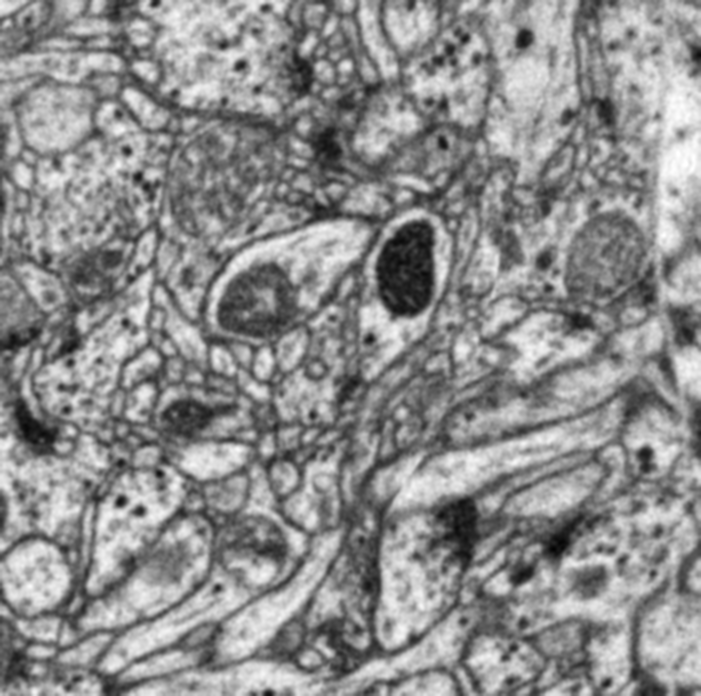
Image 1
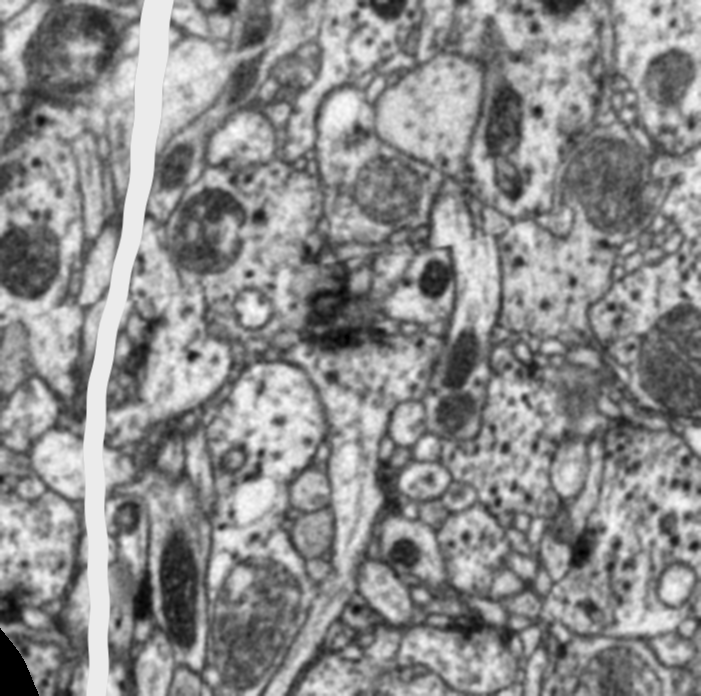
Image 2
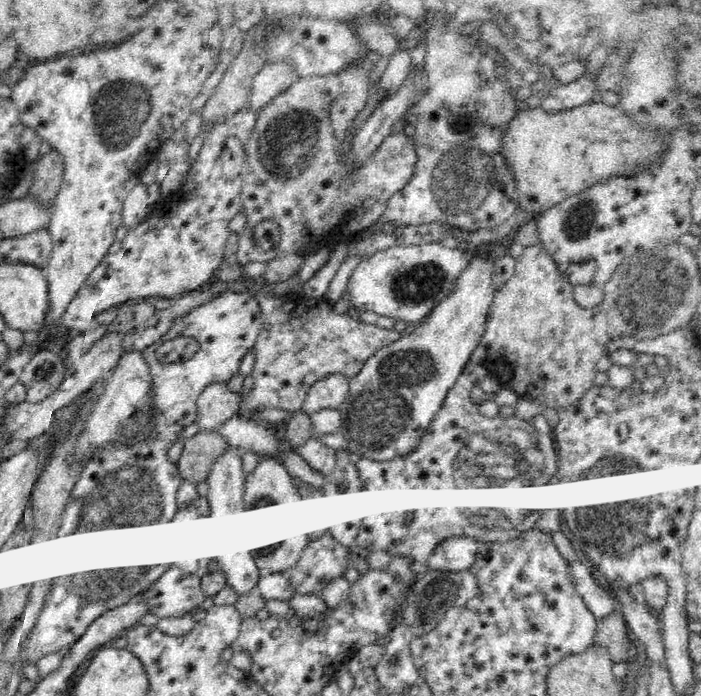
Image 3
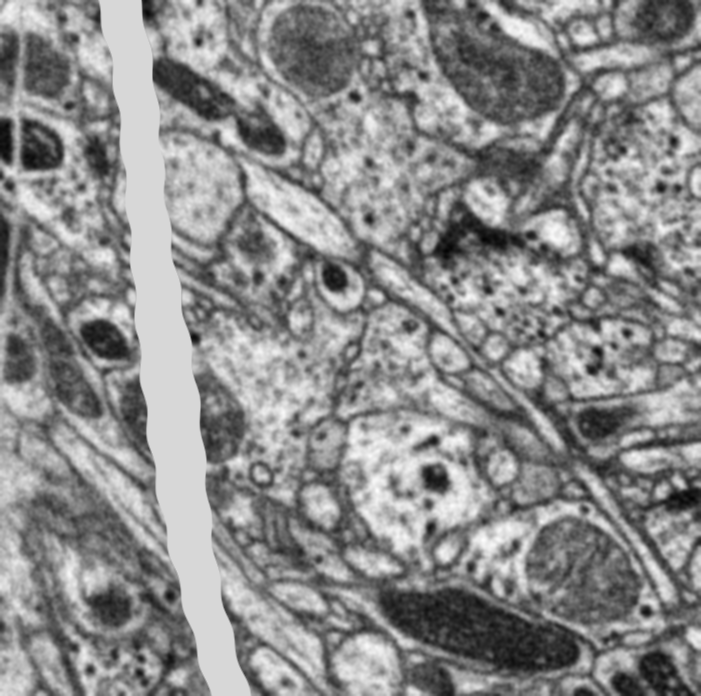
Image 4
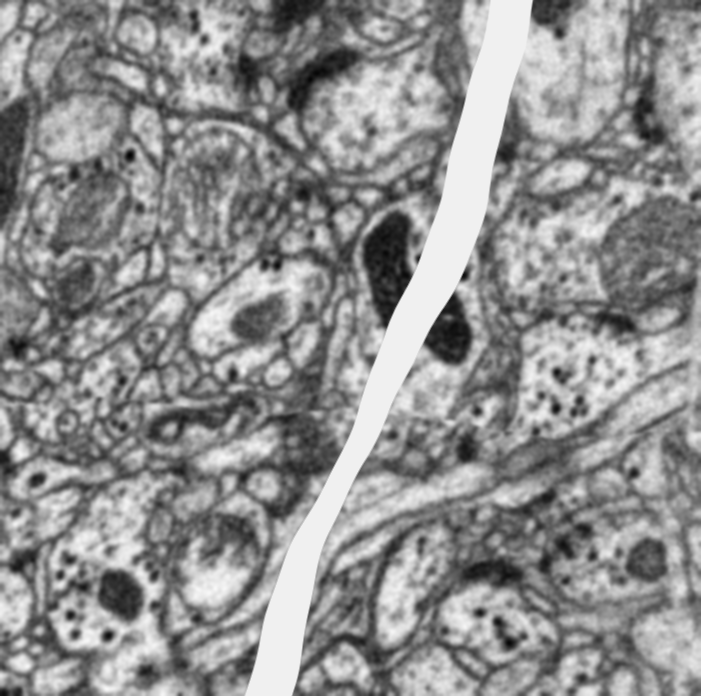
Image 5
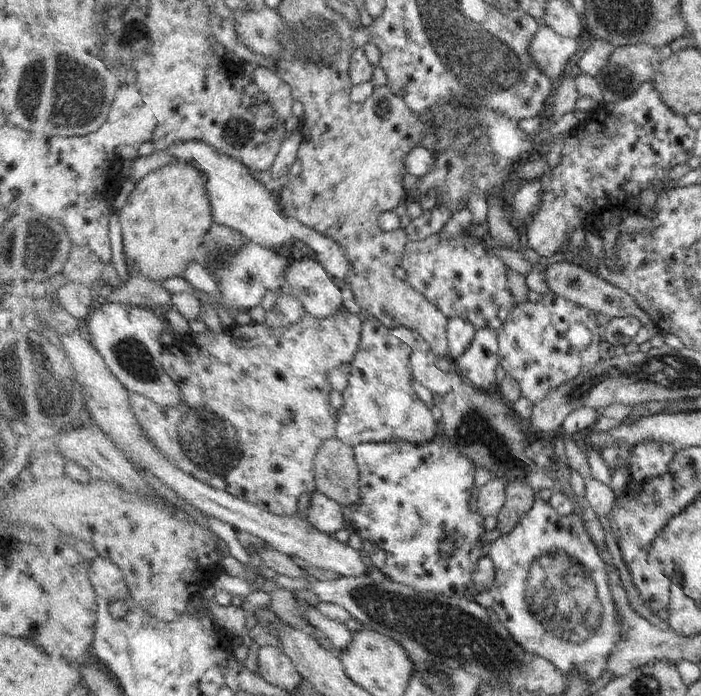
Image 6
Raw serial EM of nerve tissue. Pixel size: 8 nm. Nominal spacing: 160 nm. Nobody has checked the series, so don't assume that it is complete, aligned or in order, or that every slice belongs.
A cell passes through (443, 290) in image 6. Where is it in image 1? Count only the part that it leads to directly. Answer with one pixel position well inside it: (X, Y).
(195, 237)

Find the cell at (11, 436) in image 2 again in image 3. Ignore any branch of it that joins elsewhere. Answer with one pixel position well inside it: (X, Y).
(34, 250)

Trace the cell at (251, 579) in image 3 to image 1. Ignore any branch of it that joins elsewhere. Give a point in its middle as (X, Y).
(203, 461)

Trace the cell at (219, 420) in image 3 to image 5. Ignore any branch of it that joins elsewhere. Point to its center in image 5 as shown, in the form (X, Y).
(263, 485)

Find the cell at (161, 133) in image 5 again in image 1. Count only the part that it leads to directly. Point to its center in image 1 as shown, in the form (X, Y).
(151, 117)

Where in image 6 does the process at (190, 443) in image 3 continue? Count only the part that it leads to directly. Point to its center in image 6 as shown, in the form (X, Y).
(519, 500)

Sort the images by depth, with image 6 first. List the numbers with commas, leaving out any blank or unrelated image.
6, 4, 2, 3, 1, 5

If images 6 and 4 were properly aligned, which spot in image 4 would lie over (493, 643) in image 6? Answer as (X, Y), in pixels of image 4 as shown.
(506, 628)

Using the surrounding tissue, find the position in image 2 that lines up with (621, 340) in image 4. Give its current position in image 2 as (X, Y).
(505, 562)

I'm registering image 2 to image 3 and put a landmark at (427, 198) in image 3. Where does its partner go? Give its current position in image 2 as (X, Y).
(364, 212)

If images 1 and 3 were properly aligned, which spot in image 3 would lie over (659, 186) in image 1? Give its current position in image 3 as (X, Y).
(530, 2)

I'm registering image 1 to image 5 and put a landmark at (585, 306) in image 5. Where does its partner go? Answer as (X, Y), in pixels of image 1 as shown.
(553, 305)

